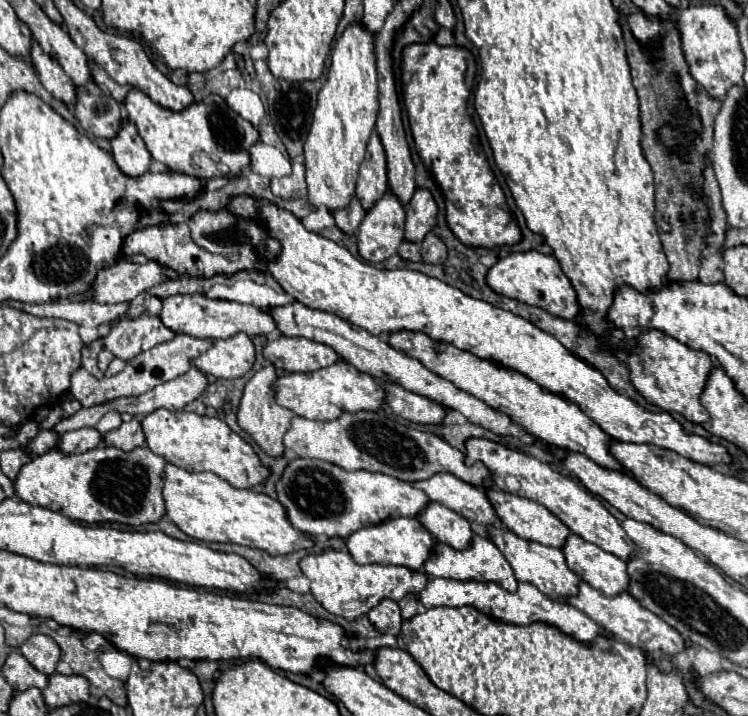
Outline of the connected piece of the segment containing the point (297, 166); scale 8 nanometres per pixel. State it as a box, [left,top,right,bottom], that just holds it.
[272,160,306,200]

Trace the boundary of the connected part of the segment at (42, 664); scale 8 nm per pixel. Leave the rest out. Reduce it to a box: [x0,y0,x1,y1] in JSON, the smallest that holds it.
[20,634,60,676]

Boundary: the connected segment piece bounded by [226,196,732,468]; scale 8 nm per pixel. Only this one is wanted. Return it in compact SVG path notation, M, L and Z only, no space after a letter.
M236 196L230 199L226 208L244 218L256 218L260 214L268 234L282 242L282 252L268 262L268 272L294 300L302 302L304 306L332 312L374 336L400 330L424 332L436 342L454 344L456 348L472 352L478 358L496 360L532 378L546 390L560 396L564 394L566 400L578 404L580 410L584 410L584 414L588 414L614 440L654 444L710 468L732 464L732 456L722 444L714 444L696 434L686 434L682 424L674 420L672 414L650 412L634 400L614 392L600 370L570 354L552 334L542 332L532 322L484 300L470 298L464 292L422 272L406 268L382 270L360 262L344 246L308 232L294 214L276 208L268 200Z

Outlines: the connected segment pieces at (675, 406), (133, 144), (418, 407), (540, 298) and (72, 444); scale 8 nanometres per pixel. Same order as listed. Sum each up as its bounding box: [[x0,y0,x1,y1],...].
[[628,330,714,424],[110,122,152,178],[386,384,444,424],[486,250,580,320],[60,428,104,454]]

